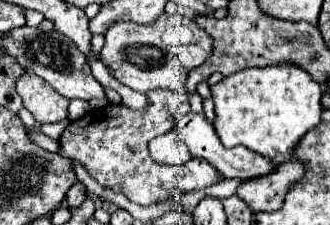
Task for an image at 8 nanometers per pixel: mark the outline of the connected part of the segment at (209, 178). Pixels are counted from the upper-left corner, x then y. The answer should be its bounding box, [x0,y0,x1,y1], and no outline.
[59,90,223,206]

